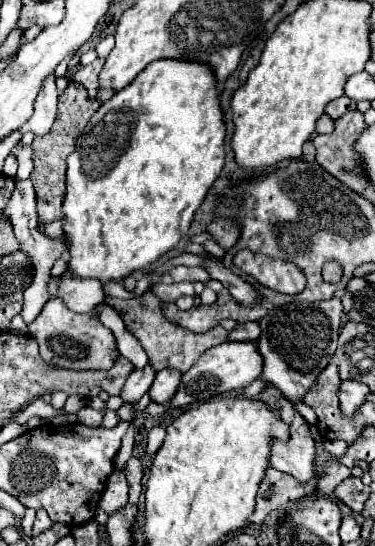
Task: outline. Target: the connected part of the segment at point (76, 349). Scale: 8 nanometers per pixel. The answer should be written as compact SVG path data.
M50 298L42 308L36 322L28 328L30 336L40 346L40 356L50 366L70 368L70 370L108 370L118 358L116 338L112 330L102 326L94 312L76 314L60 298Z

